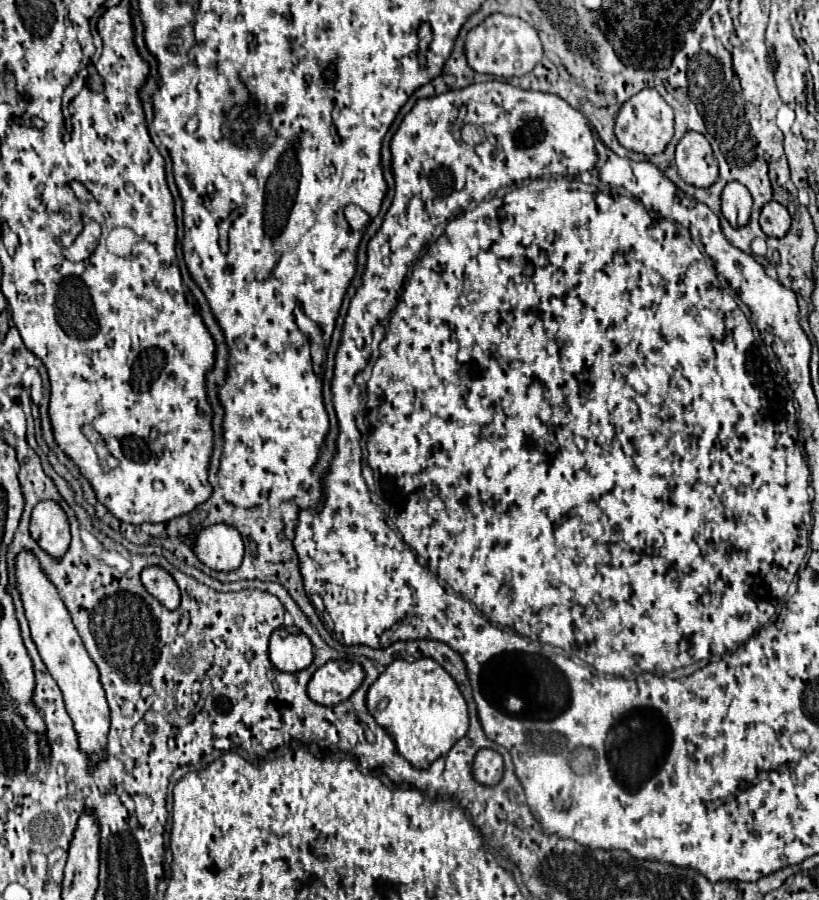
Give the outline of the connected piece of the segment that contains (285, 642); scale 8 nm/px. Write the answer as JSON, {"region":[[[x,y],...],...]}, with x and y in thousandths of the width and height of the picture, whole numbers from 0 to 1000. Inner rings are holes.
{"region":[[[338,698],[328,711],[328,733],[343,747],[372,744],[382,736],[382,716],[360,698],[348,698],[346,704]]]}

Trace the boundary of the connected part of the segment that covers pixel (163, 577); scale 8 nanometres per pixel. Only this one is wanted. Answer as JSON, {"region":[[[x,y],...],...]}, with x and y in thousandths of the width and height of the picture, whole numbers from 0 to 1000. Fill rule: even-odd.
{"region":[[[179,629],[172,636],[172,647],[179,653],[179,658],[187,660],[201,676],[214,678],[219,673],[221,660],[216,647],[197,629]]]}

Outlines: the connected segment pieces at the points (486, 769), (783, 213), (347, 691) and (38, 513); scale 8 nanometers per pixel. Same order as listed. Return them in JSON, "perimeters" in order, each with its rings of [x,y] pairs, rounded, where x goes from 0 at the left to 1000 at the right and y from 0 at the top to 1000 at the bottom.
{"perimeters":[[[[587,831],[578,844],[578,862],[592,873],[604,873],[614,862],[614,842],[607,833]]],[[[939,224],[929,231],[927,251],[937,262],[954,264],[961,260],[963,251],[966,251],[966,240],[963,240],[961,231],[954,229],[951,224]]],[[[404,733],[382,749],[375,771],[387,782],[409,784],[426,778],[426,773],[441,762],[443,753],[446,744],[441,738],[429,733]]],[[[50,556],[38,571],[38,593],[62,618],[74,620],[84,609],[84,578],[67,556]]]]}

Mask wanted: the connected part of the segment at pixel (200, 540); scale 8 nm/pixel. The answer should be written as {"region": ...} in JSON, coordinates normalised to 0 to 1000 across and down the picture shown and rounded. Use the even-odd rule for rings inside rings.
{"region":[[[260,582],[230,596],[243,622],[265,636],[288,633],[298,619],[298,602],[292,591],[277,582]]]}

